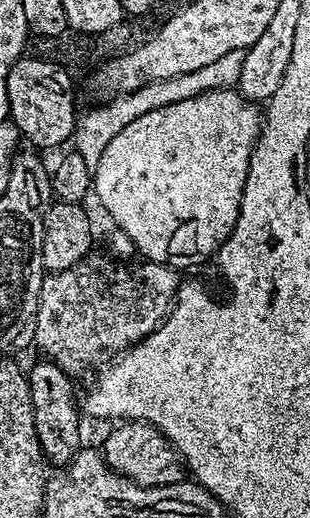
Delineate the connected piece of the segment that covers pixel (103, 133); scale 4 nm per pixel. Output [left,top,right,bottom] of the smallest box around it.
[72,50,245,169]

